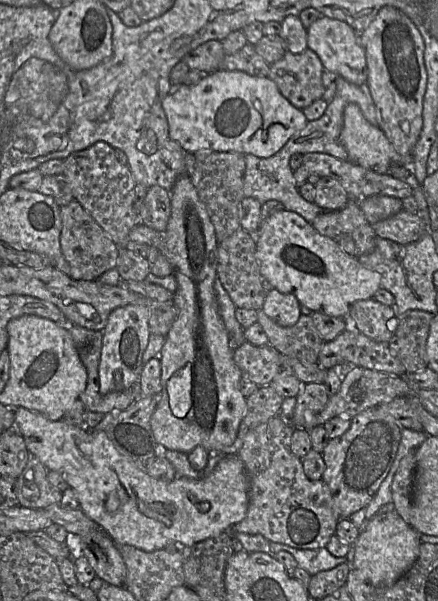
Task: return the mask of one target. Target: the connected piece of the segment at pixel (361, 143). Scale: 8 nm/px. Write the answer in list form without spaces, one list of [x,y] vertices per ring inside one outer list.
[[[355,103],[344,109],[344,124],[340,140],[348,153],[348,160],[380,174],[388,174],[393,164],[411,167],[412,156],[399,155],[383,131],[370,124]]]

